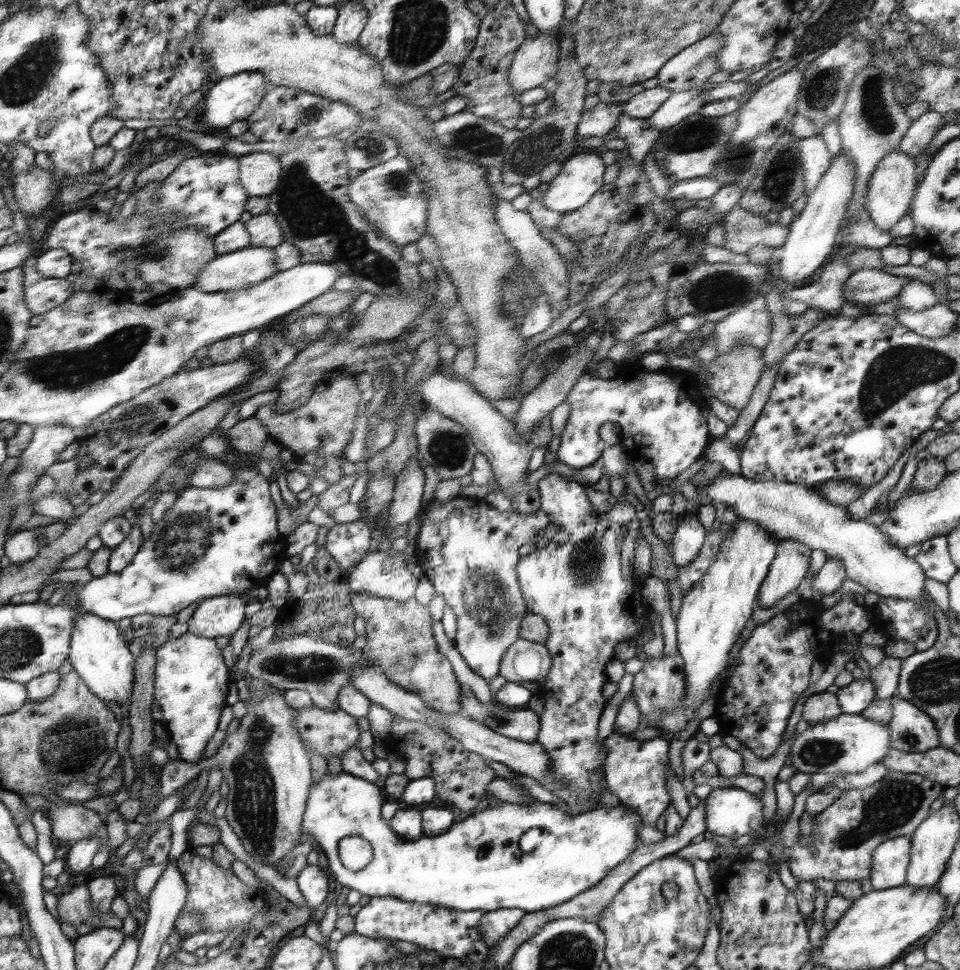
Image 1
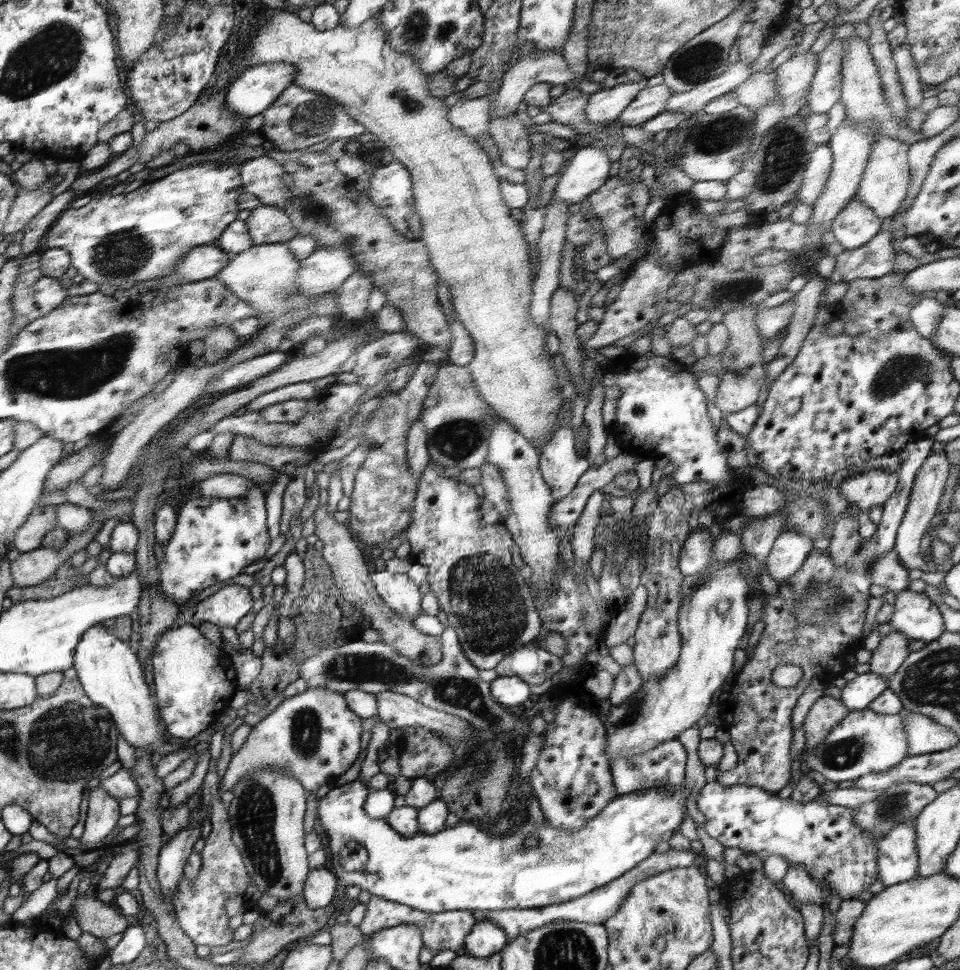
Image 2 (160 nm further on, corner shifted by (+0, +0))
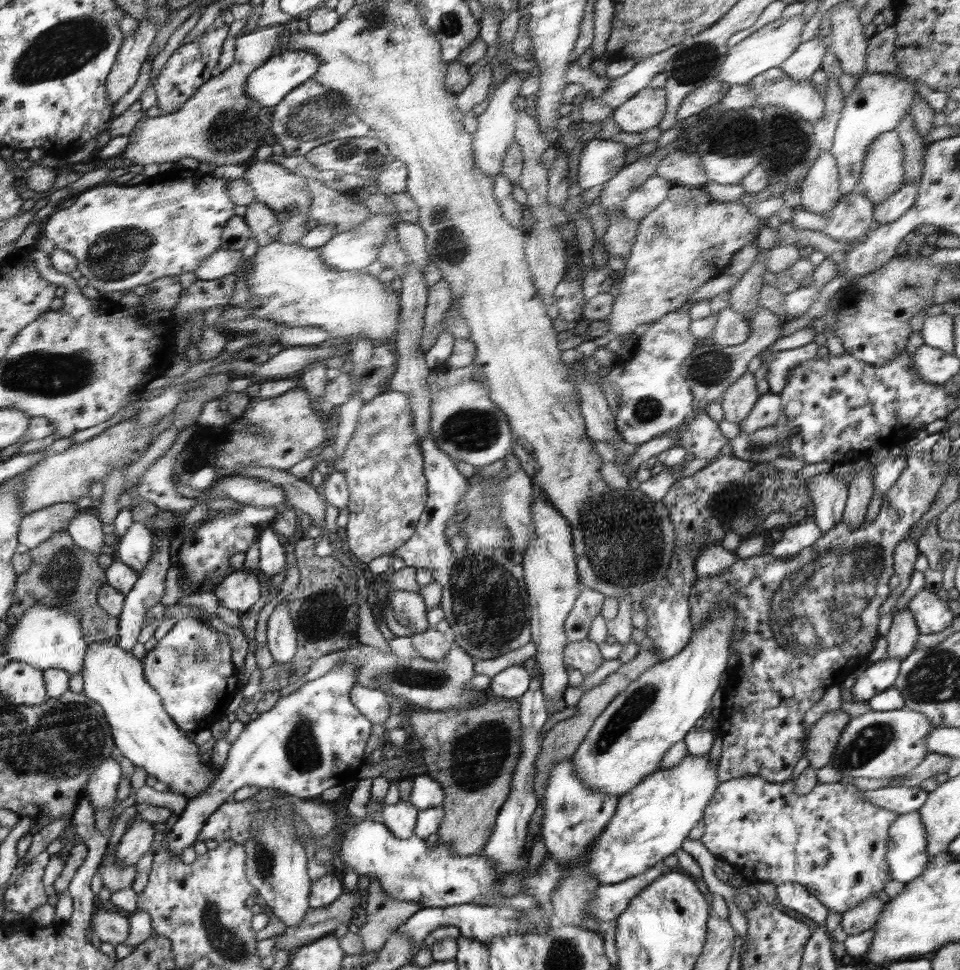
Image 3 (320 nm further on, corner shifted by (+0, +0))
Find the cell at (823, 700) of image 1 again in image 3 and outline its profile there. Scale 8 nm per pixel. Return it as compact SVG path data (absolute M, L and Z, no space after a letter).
M842 709L825 713L807 729L806 757L815 769L831 762L844 727L850 722L850 715Z

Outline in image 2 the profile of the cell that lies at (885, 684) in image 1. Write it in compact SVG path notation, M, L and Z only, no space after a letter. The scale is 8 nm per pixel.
M892 628L888 635L880 639L878 647L872 651L869 670L884 675L889 680L911 653L908 649L910 641L906 635Z

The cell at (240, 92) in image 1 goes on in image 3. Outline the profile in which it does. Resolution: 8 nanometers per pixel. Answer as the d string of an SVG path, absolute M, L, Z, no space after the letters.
M288 49L277 53L266 64L263 64L248 78L246 94L265 107L275 107L287 97L292 90L311 81L319 71L320 59L316 53L307 50Z

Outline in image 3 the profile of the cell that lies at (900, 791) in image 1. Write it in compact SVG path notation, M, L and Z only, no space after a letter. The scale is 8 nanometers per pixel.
M786 882L777 885L778 900L784 910L794 911L818 925L824 925L828 916L828 908L820 900L812 897L807 888L800 884Z

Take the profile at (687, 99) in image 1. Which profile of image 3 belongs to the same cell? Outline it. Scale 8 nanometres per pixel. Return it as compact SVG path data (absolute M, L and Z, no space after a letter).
M799 15L788 19L781 17L775 22L762 26L735 46L729 48L726 60L722 64L721 72L716 80L724 82L724 84L730 84L730 87L742 86L749 84L758 74L767 72L772 68L779 68L800 46L800 34L802 34L806 23L807 20L804 19L804 16Z

